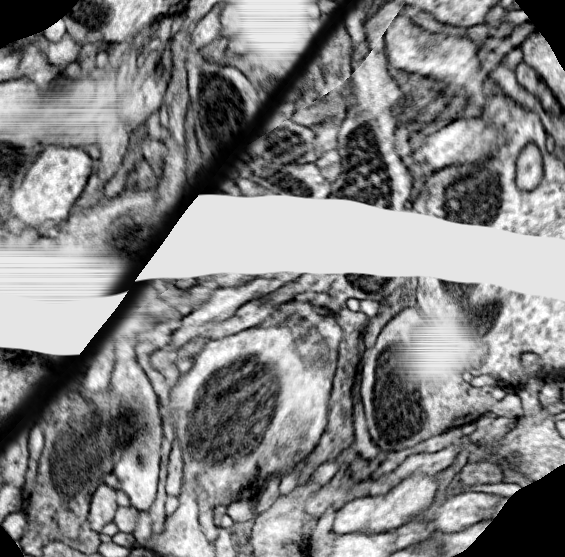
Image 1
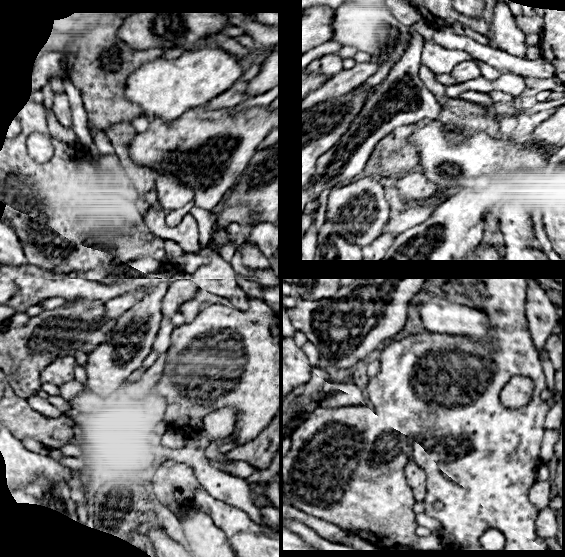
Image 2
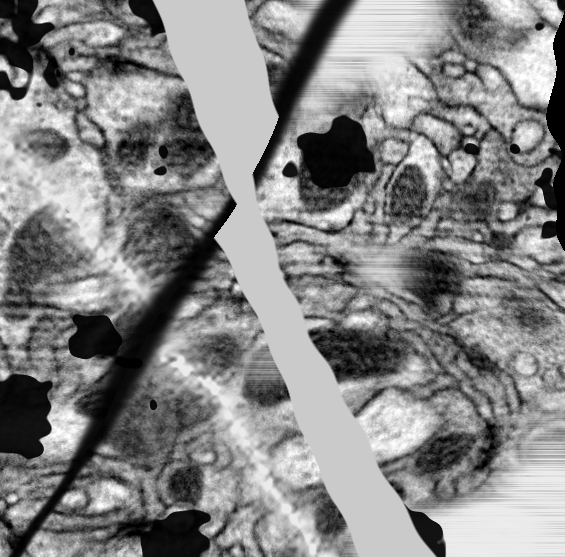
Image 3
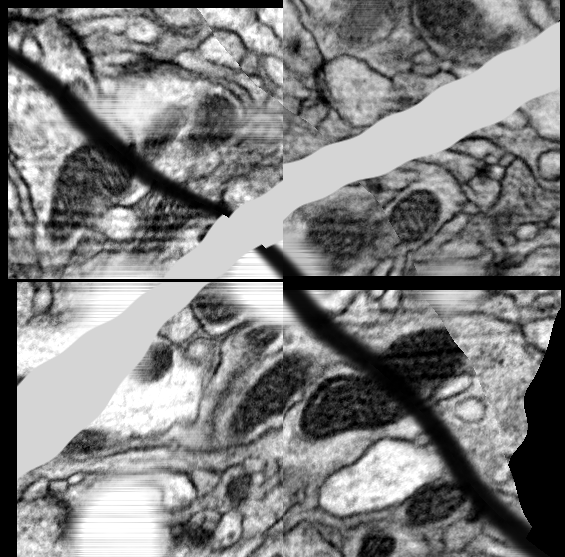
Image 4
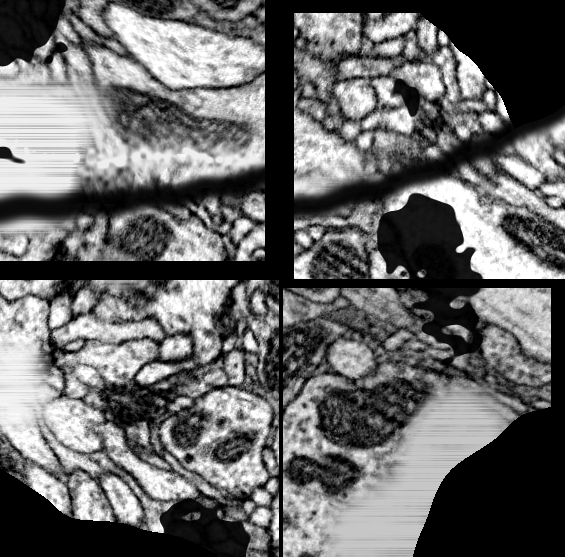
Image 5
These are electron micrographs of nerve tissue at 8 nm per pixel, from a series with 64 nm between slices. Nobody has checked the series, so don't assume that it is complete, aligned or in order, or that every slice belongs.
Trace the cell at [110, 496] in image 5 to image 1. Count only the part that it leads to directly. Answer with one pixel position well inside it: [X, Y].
[459, 513]

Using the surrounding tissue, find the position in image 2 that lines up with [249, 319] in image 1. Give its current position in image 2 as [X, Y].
[224, 289]

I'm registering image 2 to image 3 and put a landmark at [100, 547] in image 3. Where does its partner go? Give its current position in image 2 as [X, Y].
[461, 17]

